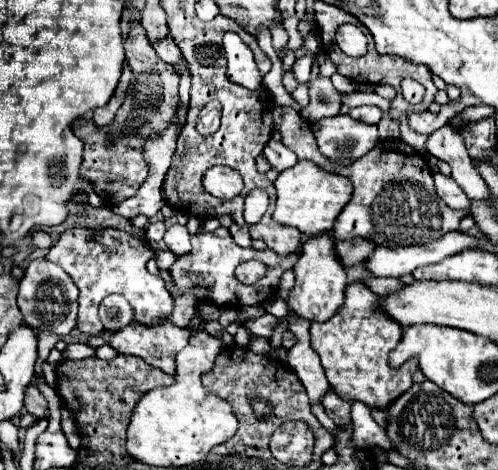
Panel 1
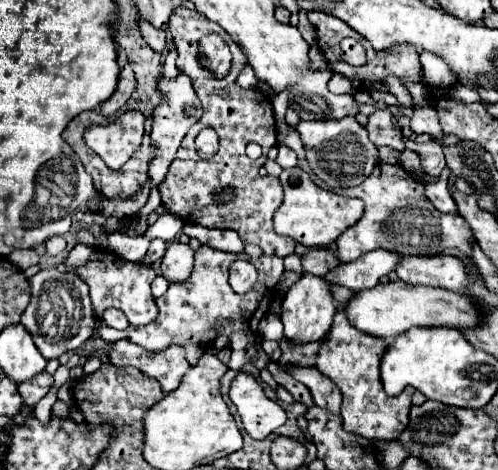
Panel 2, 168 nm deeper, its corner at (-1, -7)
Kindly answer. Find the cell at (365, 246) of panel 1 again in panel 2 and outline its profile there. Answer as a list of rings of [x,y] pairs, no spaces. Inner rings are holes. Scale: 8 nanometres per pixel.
[[[310,249],[306,255],[302,255],[302,269],[310,275],[324,275],[338,265],[340,261],[330,249]]]

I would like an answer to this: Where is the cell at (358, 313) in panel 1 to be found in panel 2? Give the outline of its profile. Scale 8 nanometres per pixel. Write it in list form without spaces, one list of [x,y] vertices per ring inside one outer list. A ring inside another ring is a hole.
[[[338,311],[334,325],[320,347],[316,369],[330,377],[342,391],[342,419],[344,429],[356,433],[368,441],[396,441],[398,435],[406,429],[408,411],[412,407],[410,391],[404,391],[398,397],[388,397],[380,381],[380,359],[386,349],[386,341],[380,337],[366,335],[354,329],[344,311]]]

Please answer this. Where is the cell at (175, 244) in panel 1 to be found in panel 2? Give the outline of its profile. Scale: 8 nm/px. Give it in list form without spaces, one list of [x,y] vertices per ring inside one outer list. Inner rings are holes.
[[[174,241],[168,245],[162,257],[162,275],[166,277],[168,283],[182,283],[192,273],[192,261],[194,251],[190,249],[190,245]]]

